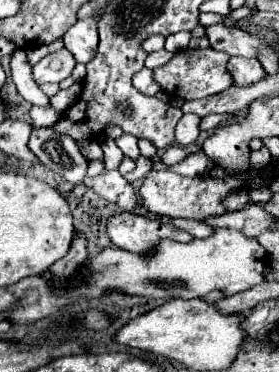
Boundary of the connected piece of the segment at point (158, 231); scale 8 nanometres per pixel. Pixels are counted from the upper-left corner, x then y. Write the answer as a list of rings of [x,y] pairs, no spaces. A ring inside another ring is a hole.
[[[118,211],[106,221],[106,231],[110,241],[116,247],[142,253],[150,251],[160,239],[172,239],[172,241],[192,241],[194,237],[172,223],[162,223],[158,219],[150,219],[148,215]]]

